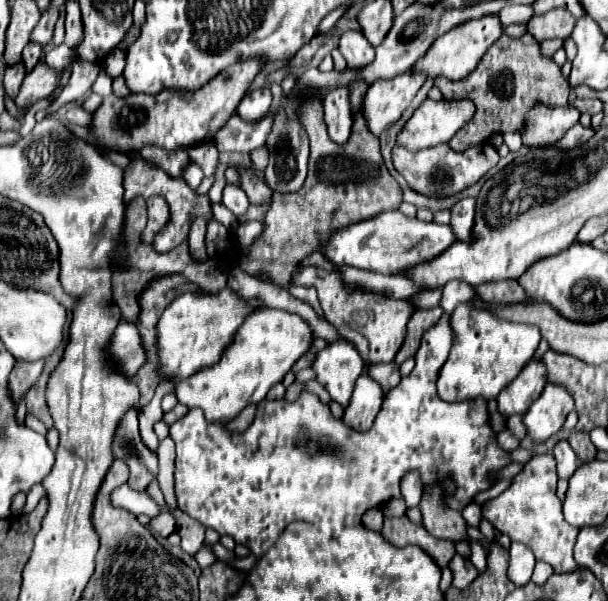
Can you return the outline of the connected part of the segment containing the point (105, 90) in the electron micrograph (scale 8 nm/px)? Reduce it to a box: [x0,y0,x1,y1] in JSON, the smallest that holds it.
[93,68,113,96]

